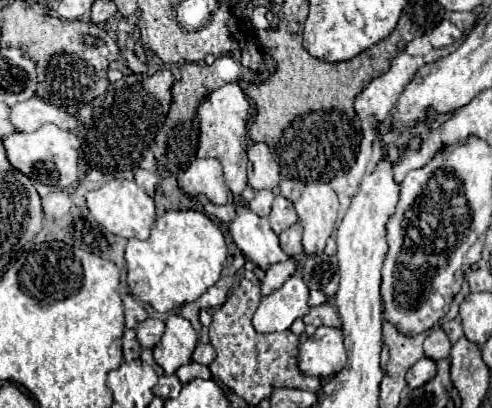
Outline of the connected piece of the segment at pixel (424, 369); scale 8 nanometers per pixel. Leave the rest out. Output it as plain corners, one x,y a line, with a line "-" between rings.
423,358
419,362
415,362
409,372
407,372
407,386
409,388
419,388
423,384
427,384
433,376
437,374
437,364
431,358

